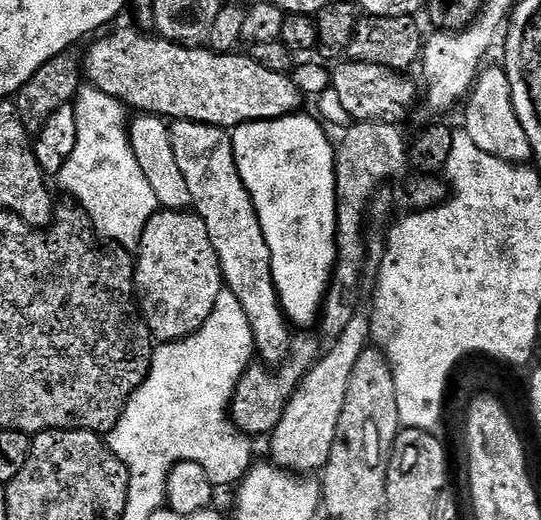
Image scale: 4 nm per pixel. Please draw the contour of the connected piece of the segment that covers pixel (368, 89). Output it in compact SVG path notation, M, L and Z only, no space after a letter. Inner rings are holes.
M351 60L341 61L330 72L330 86L338 94L349 119L356 122L380 122L401 125L408 116L408 108L416 100L416 86L399 71L382 65Z

